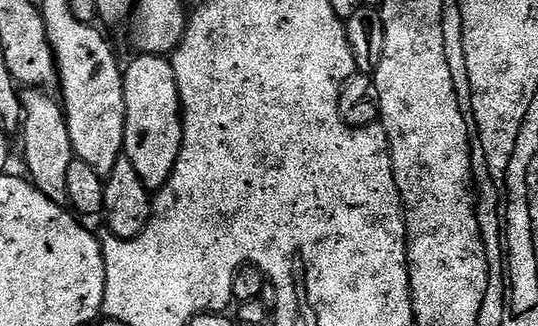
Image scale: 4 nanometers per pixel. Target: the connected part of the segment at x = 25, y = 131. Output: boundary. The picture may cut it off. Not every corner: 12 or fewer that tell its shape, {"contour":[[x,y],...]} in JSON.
{"contour":[[53,94],[22,96],[22,155],[34,188],[69,204],[76,158]]}

